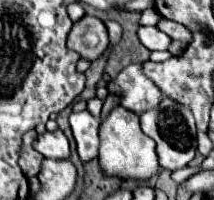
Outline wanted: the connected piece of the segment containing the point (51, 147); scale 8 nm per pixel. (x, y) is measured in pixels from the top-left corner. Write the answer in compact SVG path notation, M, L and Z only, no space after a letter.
M57 129L55 133L47 131L45 135L39 135L35 141L35 149L47 159L69 159L71 157L69 139L63 135L61 129Z

